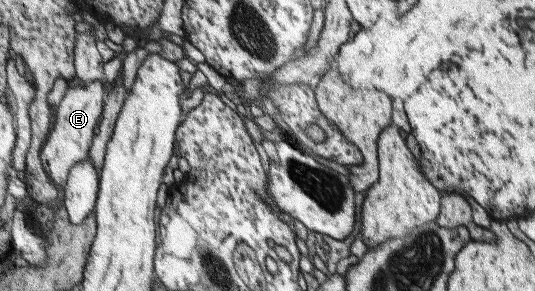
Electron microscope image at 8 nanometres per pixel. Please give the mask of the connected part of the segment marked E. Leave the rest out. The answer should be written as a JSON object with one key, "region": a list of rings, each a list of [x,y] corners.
{"region":[[[72,81],[66,99],[56,105],[56,119],[52,134],[44,146],[44,164],[52,179],[65,188],[78,162],[90,158],[93,143],[100,128],[107,104],[107,88],[104,81]]]}

